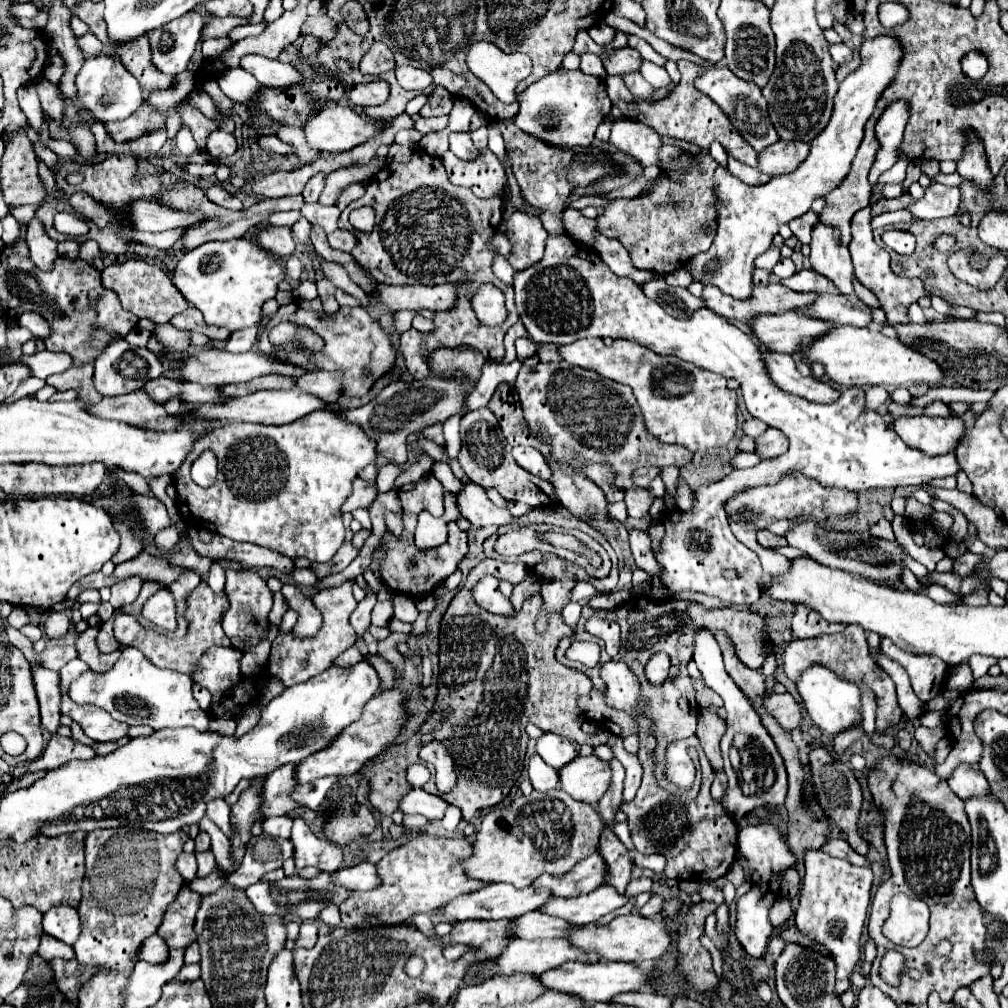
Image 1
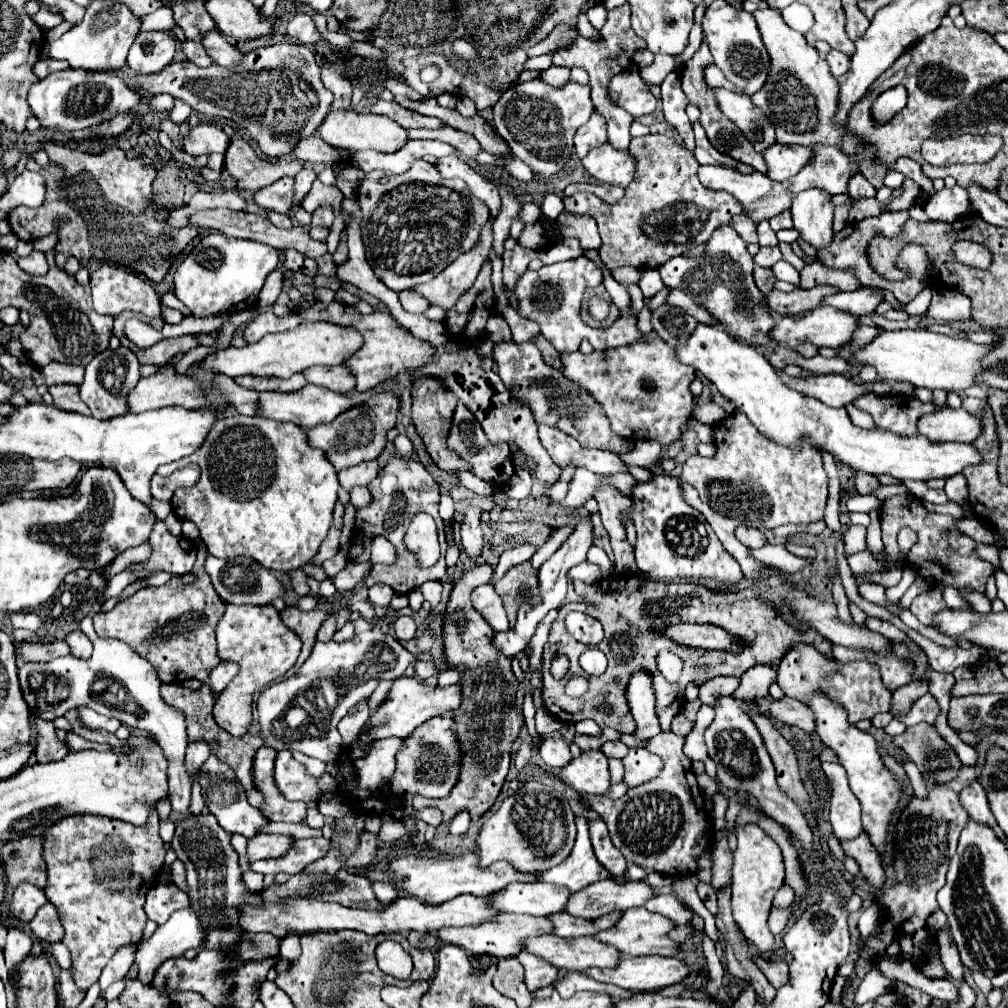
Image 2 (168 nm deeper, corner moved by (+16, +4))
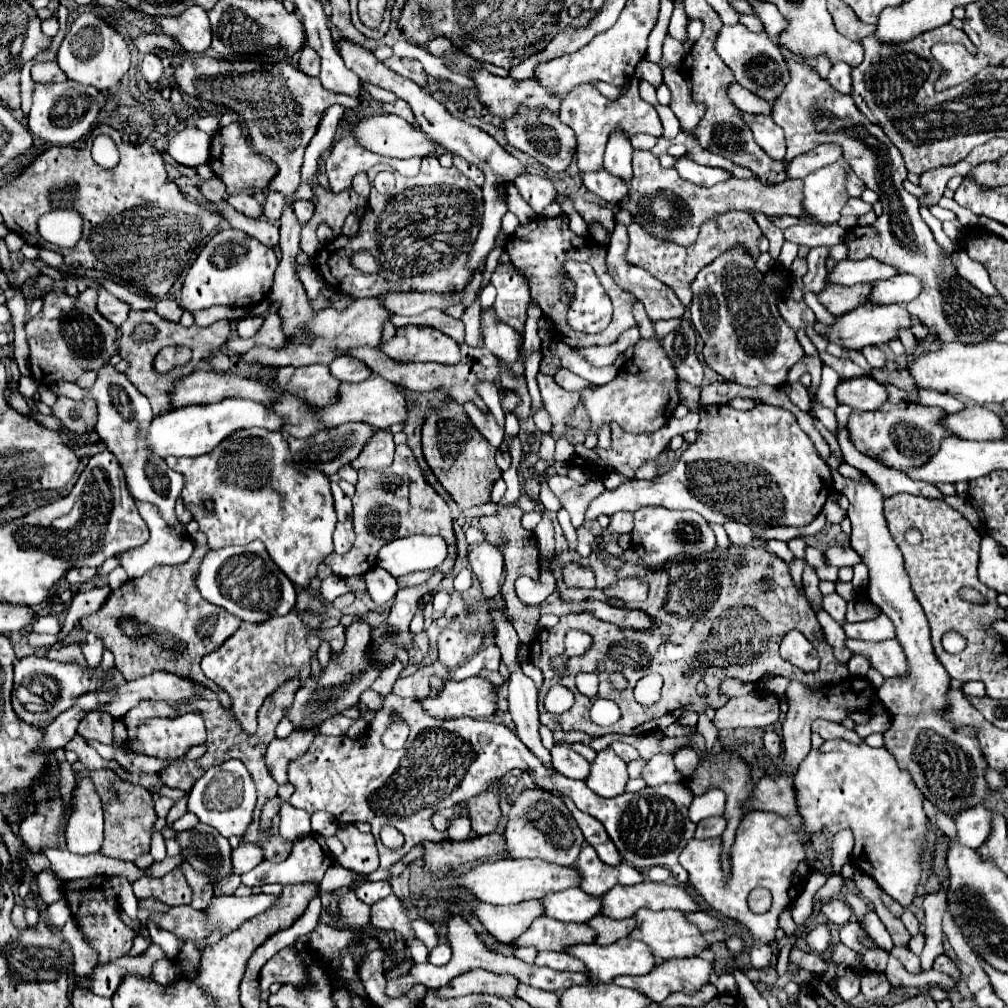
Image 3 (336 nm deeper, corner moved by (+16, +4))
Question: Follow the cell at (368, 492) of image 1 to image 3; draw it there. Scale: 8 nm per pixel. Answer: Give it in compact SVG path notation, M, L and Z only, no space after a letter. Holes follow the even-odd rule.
M376 431L372 439L366 443L362 449L360 457L354 459L350 465L360 471L360 469L374 469L374 471L384 471L392 465L394 459L394 441L390 431Z

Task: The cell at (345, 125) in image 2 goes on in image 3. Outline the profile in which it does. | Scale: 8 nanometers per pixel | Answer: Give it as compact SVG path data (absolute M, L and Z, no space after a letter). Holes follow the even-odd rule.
M398 115L368 117L350 125L350 129L356 133L362 147L388 157L428 157L434 155L438 147L418 125L412 125Z

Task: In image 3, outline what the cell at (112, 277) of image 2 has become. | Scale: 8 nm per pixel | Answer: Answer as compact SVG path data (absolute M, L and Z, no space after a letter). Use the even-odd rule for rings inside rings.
M98 289L100 297L98 297L98 311L102 313L102 317L106 317L110 323L114 323L116 327L120 327L130 311L130 305L122 303L120 299L116 299L114 295L110 295L106 289Z

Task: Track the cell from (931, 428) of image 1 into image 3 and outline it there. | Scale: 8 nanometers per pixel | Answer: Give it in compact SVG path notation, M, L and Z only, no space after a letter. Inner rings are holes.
M980 405L962 409L960 413L948 415L944 419L944 425L958 437L970 439L970 441L992 441L992 439L1004 439L1006 427L1002 419Z

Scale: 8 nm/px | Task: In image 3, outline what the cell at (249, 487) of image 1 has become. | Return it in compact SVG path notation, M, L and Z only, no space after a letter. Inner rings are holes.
M242 429L206 455L180 459L168 457L166 463L170 469L184 475L182 499L186 501L186 507L194 513L200 531L206 533L210 549L220 549L226 545L246 545L254 539L260 539L266 545L272 561L282 569L282 573L294 585L306 589L316 577L318 565L332 553L332 533L336 527L334 499L330 493L330 479L326 475L312 469L298 471L288 465L286 459L288 443L280 433L272 433L266 429ZM206 499L214 501L214 513L208 513L204 509Z

